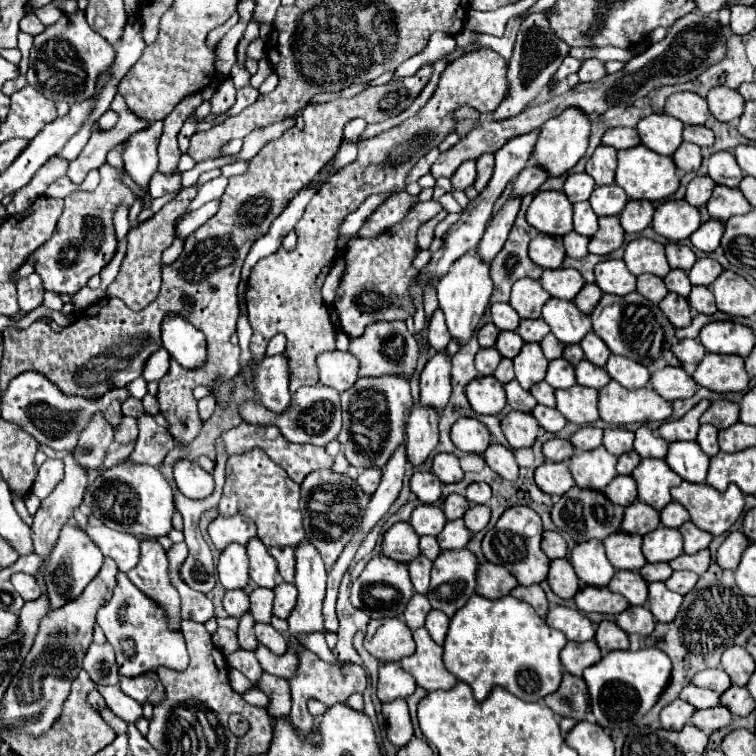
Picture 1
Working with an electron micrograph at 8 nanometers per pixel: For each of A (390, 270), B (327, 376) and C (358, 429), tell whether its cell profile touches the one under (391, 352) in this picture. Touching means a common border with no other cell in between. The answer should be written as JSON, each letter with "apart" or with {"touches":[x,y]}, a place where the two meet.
{"A":{"touches":[374,323]},"B":{"touches":[357,361]},"C":{"touches":[384,375]}}

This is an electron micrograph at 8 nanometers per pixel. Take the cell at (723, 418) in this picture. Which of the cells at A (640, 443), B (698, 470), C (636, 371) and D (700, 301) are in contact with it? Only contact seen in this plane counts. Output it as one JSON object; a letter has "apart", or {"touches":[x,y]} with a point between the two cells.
{"A":"apart","B":"apart","C":"apart","D":"apart"}

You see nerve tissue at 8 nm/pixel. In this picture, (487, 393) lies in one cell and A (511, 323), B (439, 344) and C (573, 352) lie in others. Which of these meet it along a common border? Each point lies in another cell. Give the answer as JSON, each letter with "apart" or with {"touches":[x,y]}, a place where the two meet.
{"A":"apart","B":"apart","C":"apart"}

